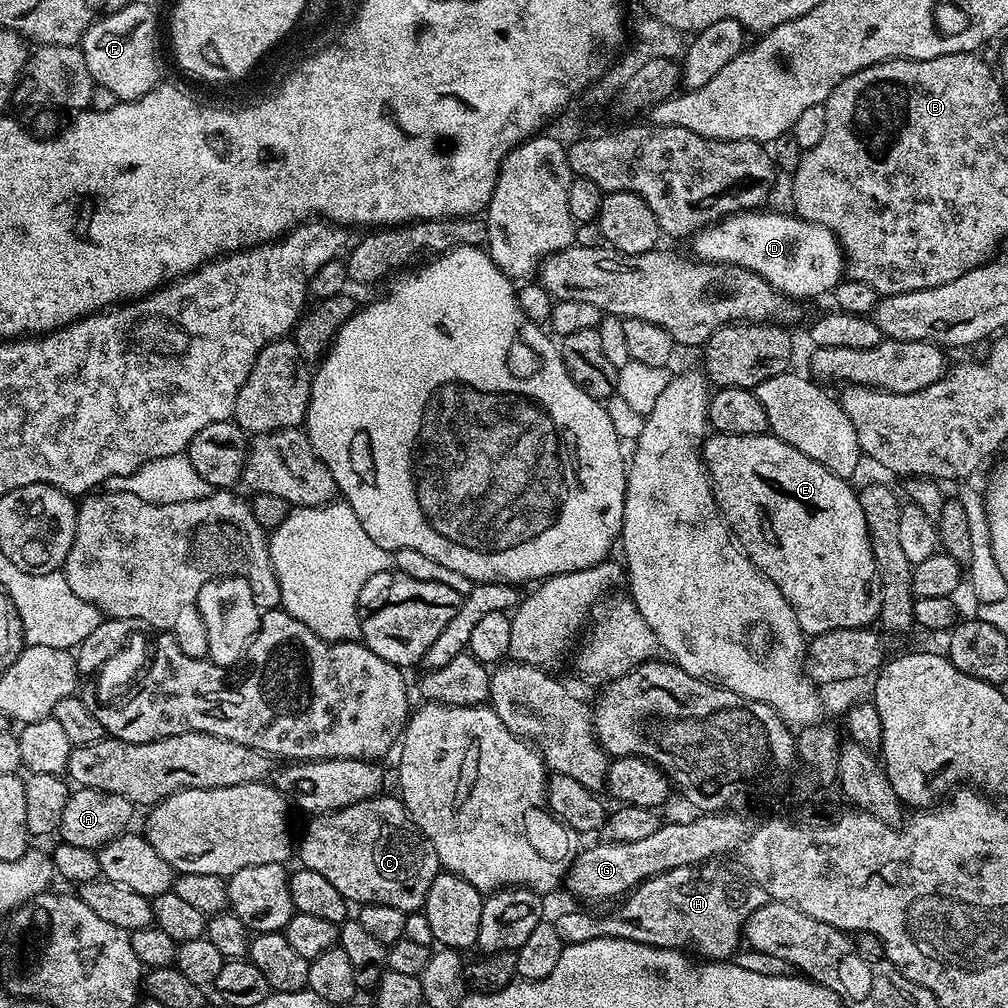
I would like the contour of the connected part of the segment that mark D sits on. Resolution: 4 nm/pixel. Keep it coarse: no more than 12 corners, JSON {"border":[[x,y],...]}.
{"border":[[738,212],[691,237],[705,264],[742,266],[789,298],[846,272],[826,226]]}

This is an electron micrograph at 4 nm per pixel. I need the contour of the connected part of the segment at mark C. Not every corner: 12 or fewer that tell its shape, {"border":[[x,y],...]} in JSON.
{"border":[[403,800],[313,815],[299,863],[353,905],[423,909],[438,854]]}

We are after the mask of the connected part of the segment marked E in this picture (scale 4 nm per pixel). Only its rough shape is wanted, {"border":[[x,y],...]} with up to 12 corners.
{"border":[[716,432],[716,507],[809,637],[877,623],[860,497]]}

